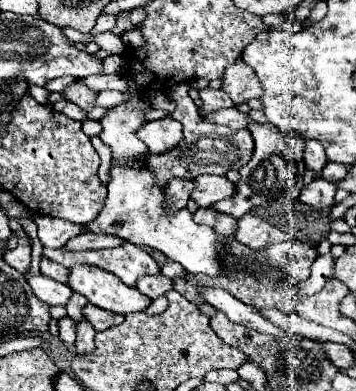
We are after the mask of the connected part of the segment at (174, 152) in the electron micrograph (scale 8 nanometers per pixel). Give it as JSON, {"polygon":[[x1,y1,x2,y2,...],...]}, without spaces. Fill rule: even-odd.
{"polygon":[[187,82,173,85,173,89,169,89,169,97,177,103,177,109,173,111,173,117,183,125,183,141,179,143,179,147,153,155,147,153,145,159,141,159,141,163,155,173,155,181,157,185,167,185,171,181,171,177,179,177,179,179,195,179,199,175,211,173,211,175,225,175,229,169,239,169,243,167,251,153,253,153,253,139,251,133,245,129,235,131,223,125,215,125,209,123,205,119,195,117,195,105,193,99,187,95,189,85]]}

